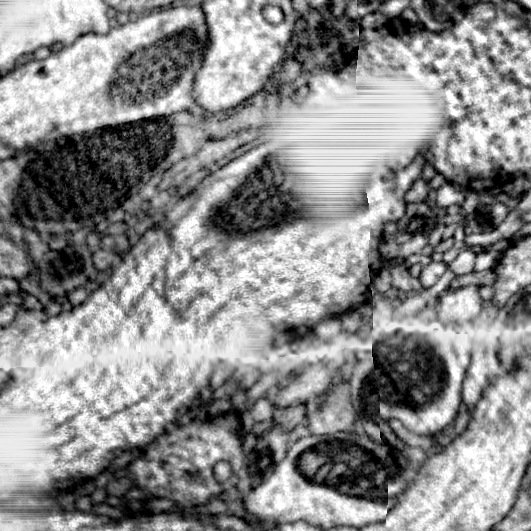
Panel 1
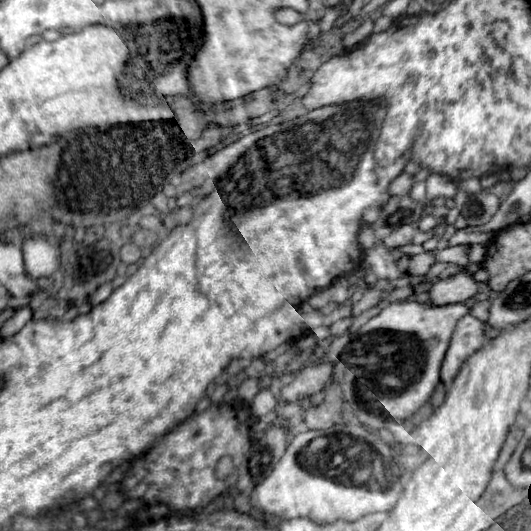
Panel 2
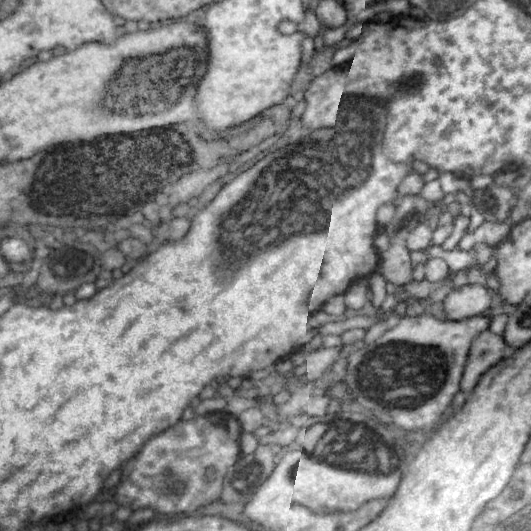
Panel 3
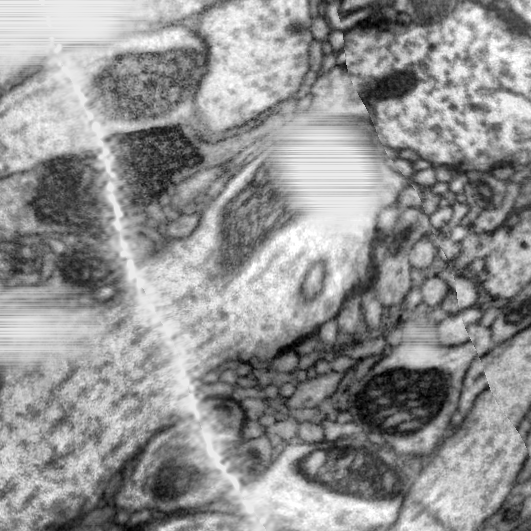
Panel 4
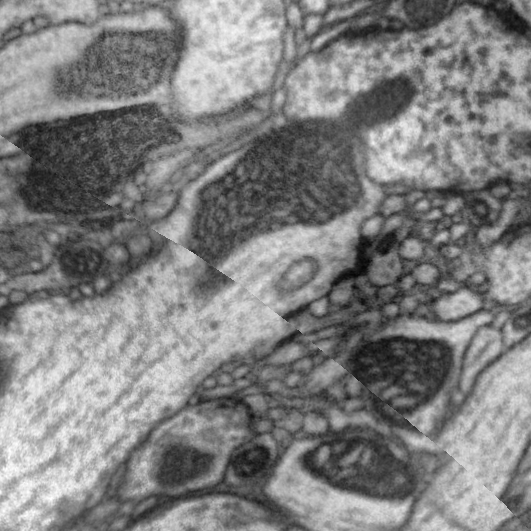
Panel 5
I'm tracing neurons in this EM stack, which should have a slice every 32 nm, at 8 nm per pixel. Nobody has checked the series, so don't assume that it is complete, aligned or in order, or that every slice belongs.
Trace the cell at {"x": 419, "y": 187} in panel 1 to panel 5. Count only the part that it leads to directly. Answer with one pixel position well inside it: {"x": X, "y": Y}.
{"x": 391, "y": 206}

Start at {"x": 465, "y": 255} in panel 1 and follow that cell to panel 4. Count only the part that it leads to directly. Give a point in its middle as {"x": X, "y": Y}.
{"x": 450, "y": 250}

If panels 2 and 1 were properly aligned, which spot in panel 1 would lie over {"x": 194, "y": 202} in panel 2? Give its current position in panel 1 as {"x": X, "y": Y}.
{"x": 172, "y": 204}

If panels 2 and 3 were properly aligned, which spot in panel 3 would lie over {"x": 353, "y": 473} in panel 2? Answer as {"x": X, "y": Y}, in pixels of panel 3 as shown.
{"x": 351, "y": 458}

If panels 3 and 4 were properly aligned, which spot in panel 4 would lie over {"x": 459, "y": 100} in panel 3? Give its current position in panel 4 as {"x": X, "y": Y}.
{"x": 444, "y": 100}

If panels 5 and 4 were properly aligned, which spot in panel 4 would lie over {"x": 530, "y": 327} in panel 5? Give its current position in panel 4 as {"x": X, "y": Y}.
{"x": 520, "y": 324}

